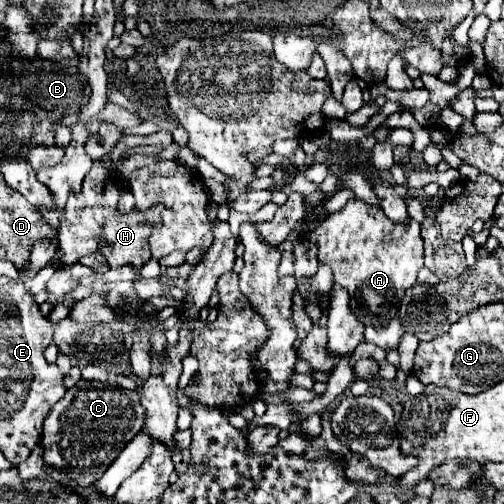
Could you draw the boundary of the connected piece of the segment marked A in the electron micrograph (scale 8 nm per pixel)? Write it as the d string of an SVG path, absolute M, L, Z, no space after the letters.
M360 198L348 200L342 210L330 214L318 230L310 232L308 242L318 248L318 262L334 270L334 282L350 292L354 314L374 328L390 324L396 316L396 302L392 300L402 300L406 288L416 284L418 270L424 266L420 224L398 226L382 210Z

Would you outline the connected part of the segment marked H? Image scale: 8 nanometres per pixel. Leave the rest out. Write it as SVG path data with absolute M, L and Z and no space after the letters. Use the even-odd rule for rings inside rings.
M94 160L90 172L82 182L82 188L78 192L72 192L72 198L68 198L66 210L60 218L58 240L66 262L74 264L86 254L100 252L112 270L120 270L128 264L140 270L150 260L148 238L152 234L152 228L162 226L162 192L158 192L158 204L150 206L148 210L132 208L130 212L120 212L118 202L126 190L130 188L118 186L116 172L106 170L100 160Z

